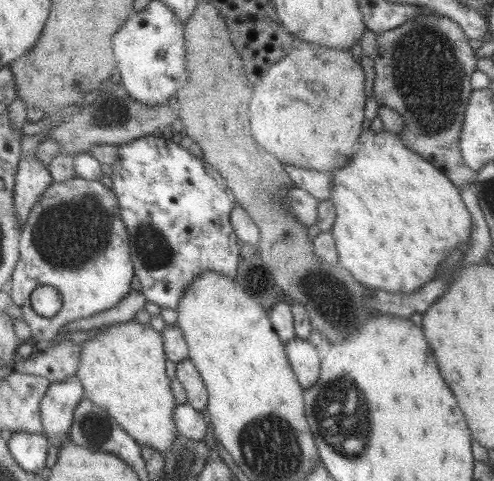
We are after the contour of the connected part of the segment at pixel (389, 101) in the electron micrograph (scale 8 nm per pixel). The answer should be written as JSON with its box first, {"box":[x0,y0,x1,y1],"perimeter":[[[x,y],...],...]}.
{"box":[372,10,476,187],"perimeter":[[[422,10],[416,18],[376,33],[377,54],[373,60],[372,96],[379,105],[389,107],[403,117],[403,130],[395,133],[407,149],[436,166],[456,187],[472,182],[471,169],[463,162],[459,150],[459,133],[472,91],[470,76],[476,69],[475,51],[467,43],[467,35],[457,23],[433,11]]]}

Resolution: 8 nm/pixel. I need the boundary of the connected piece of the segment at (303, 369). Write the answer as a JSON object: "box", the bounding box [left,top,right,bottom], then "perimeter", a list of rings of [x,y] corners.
{"box":[284,338,320,389],"perimeter":[[[293,338],[284,344],[286,362],[293,370],[301,388],[306,389],[317,382],[320,371],[320,360],[316,346],[307,339]]]}

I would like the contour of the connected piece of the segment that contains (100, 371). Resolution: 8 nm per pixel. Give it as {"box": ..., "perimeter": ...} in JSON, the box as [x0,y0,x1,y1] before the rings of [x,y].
{"box":[75,318,176,454],"perimeter":[[[134,318],[123,323],[109,324],[103,332],[97,332],[80,346],[75,374],[81,382],[83,397],[100,406],[139,446],[149,446],[161,454],[171,449],[176,432],[173,422],[176,402],[170,389],[170,380],[165,374],[166,359],[162,342],[160,333],[149,324],[137,323]]]}

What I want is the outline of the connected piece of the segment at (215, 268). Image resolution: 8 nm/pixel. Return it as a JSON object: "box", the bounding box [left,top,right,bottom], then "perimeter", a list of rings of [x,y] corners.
{"box":[110,135,240,310],"perimeter":[[[146,135],[117,145],[117,159],[110,164],[111,190],[117,196],[118,214],[126,229],[129,261],[135,278],[141,283],[140,293],[159,308],[177,310],[186,287],[207,270],[235,278],[240,247],[233,231],[229,214],[235,197],[223,177],[202,157],[193,156],[177,143]]]}

